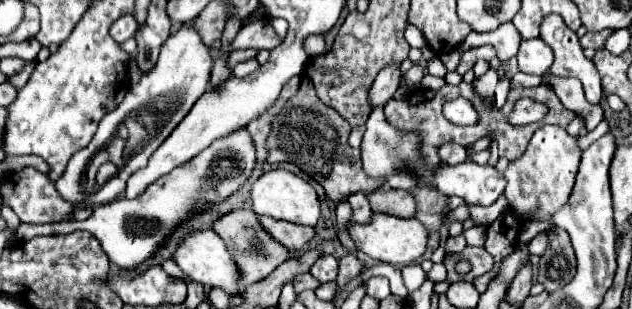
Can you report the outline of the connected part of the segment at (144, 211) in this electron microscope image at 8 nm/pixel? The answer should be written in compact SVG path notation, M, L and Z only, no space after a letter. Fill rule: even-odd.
M239 128L237 132L231 132L229 136L215 140L209 148L205 148L201 154L197 154L187 164L177 166L167 176L161 176L159 180L155 180L141 196L137 196L133 200L117 198L109 204L97 206L93 210L91 218L81 220L81 222L71 220L71 222L61 222L61 224L42 225L21 223L16 231L16 237L21 241L29 241L37 236L87 230L99 240L103 252L109 256L109 260L117 268L131 272L131 270L139 268L139 264L143 264L145 260L155 256L157 250L165 244L165 240L173 234L173 230L181 222L189 220L191 214L203 212L211 206L217 206L217 204L225 202L233 192L237 192L247 182L251 170L255 168L255 162L257 162L257 156L255 156L253 138L245 128ZM217 158L233 158L237 162L235 176L209 178L209 176L215 176L211 170L215 168Z

